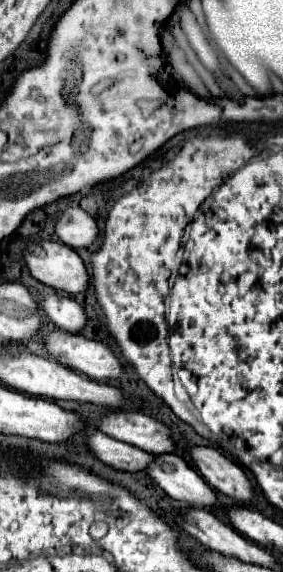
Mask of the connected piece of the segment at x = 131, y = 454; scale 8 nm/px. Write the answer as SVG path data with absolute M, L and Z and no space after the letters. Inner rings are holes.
M97 429L87 435L85 445L97 459L121 471L141 471L147 467L147 461L153 459L151 453L129 443L117 441Z

